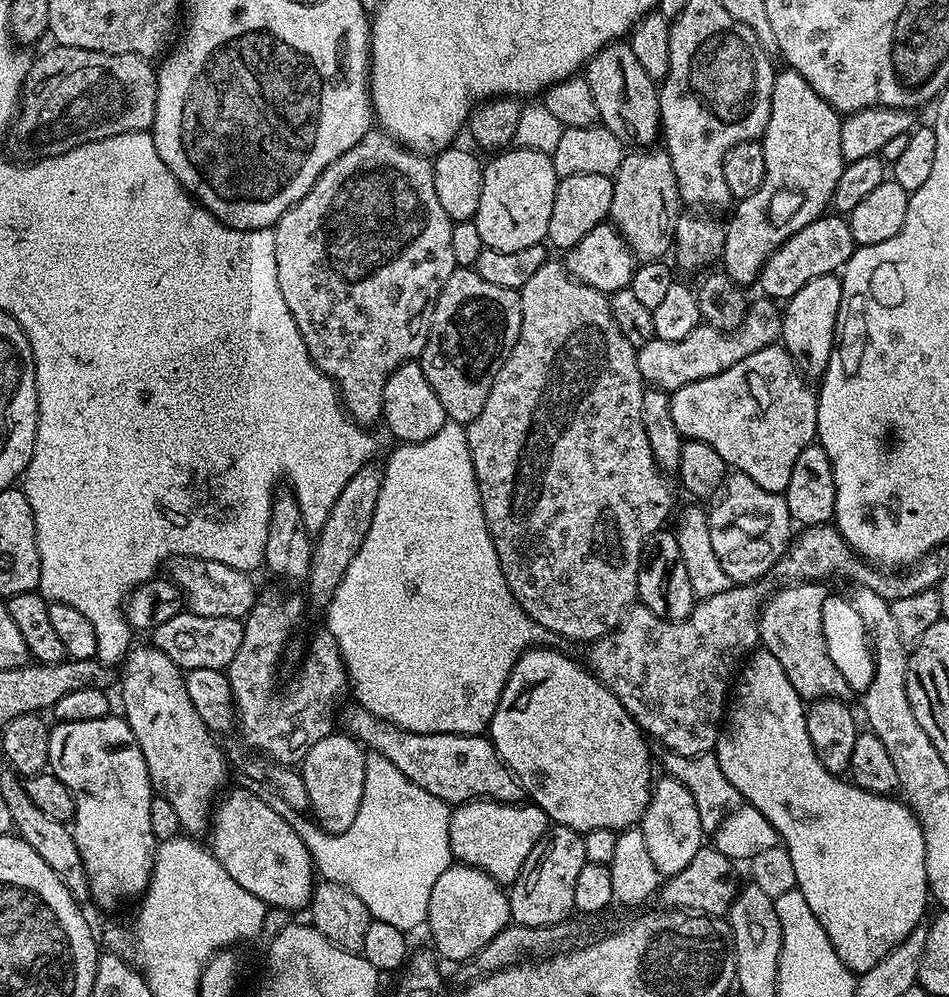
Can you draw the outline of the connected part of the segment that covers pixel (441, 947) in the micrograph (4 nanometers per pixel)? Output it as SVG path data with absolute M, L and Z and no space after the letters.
M454 862L434 882L434 890L430 890L430 910L426 921L426 929L432 935L431 947L441 961L468 960L471 961L487 944L492 941L503 928L509 927L510 914L509 893L490 874L478 870L469 864Z

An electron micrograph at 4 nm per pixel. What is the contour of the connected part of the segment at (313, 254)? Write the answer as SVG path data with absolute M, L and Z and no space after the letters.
M373 130L362 138L362 142L358 142L358 146L350 146L342 158L335 160L314 182L312 189L293 208L286 210L274 225L274 262L278 262L278 290L282 290L286 306L290 306L290 314L302 334L302 342L306 342L306 350L314 366L336 385L348 415L361 426L372 426L375 420L379 421L383 417L386 378L390 378L398 366L415 361L424 351L442 286L458 267L450 243L453 223L446 210L442 210L442 202L438 202L438 193L434 190L432 160L427 155L399 144L387 132Z

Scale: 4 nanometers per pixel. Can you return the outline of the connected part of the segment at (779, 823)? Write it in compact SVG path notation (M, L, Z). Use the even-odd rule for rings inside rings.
M763 650L753 651L745 659L735 677L730 689L730 699L726 704L726 723L721 727L720 734L716 738L714 753L722 768L722 773L737 790L741 801L757 808L770 822L770 825L776 828L779 839L788 849L791 860L794 861L796 887L800 889L802 898L806 898L806 906L810 906L814 910L814 918L818 918L818 922L822 922L822 930L826 930L826 938L830 938L830 946L834 946L834 954L838 954L838 958L842 958L842 962L849 965L857 974L865 972L871 965L882 962L882 958L886 954L890 954L890 950L894 950L894 946L898 946L901 940L906 939L909 932L913 932L917 928L916 916L922 915L924 907L930 904L924 839L920 823L916 821L912 809L903 799L870 794L847 779L841 778L837 773L828 772L826 766L822 766L822 762L818 762L818 754L810 742L810 730L806 730L805 701L800 699L794 686L790 686L790 678L786 678L786 670L782 670L778 658L774 658L774 654Z

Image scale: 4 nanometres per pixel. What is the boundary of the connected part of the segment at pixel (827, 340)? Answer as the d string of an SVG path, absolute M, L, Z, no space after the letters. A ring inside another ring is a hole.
M833 274L814 278L814 282L806 282L798 294L787 300L782 308L780 322L780 340L782 347L794 358L796 368L809 382L816 382L823 377L826 366L830 362L832 348L836 344L836 334L840 322L842 306L841 277Z

